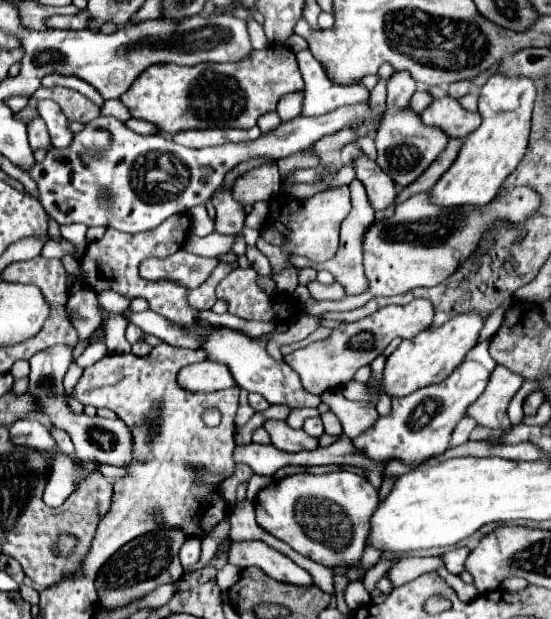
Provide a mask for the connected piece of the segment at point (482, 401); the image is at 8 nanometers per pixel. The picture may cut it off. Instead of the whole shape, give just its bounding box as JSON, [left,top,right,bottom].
[467,365,523,429]

